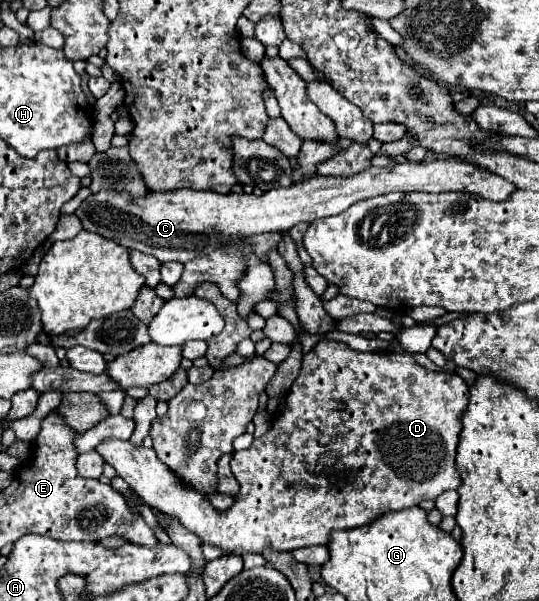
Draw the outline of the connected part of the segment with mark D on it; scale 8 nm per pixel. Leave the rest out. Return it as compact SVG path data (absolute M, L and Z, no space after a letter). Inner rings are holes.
M319 339L317 345L303 357L303 365L299 371L299 377L293 381L289 393L285 395L285 409L275 417L271 429L255 439L251 443L249 449L245 451L237 451L233 453L231 459L231 469L235 479L241 485L239 497L235 499L235 505L225 511L225 513L217 513L209 499L205 499L205 495L197 495L197 491L185 487L175 475L173 471L169 471L155 455L153 449L147 447L137 447L131 445L129 441L121 441L121 439L105 439L103 443L99 443L99 447L95 449L105 463L109 463L117 475L121 479L125 479L125 483L129 483L131 491L137 493L145 503L149 503L151 507L157 507L159 511L173 515L181 521L183 527L187 527L191 533L195 533L203 543L211 543L211 545L219 545L225 549L225 553L233 553L233 555L241 555L243 551L251 551L251 553L261 553L265 547L275 549L275 551L295 551L301 547L311 547L311 545L329 545L331 539L331 531L335 529L353 529L353 527L361 527L361 525L369 525L375 519L379 519L385 513L391 511L403 511L407 507L415 507L425 499L437 499L443 491L449 489L457 489L461 485L461 477L457 473L457 465L455 465L455 451L457 451L457 443L459 443L459 433L463 429L461 423L461 415L467 409L467 397L469 397L469 387L467 383L459 377L459 375L451 375L451 373L437 373L437 371L429 371L425 367L421 367L411 355L399 355L399 353L391 353L391 351L371 351L371 353L361 353L361 351L353 351L349 345L339 343L339 341L331 341L331 339ZM331 475L337 475L337 483L329 481Z

